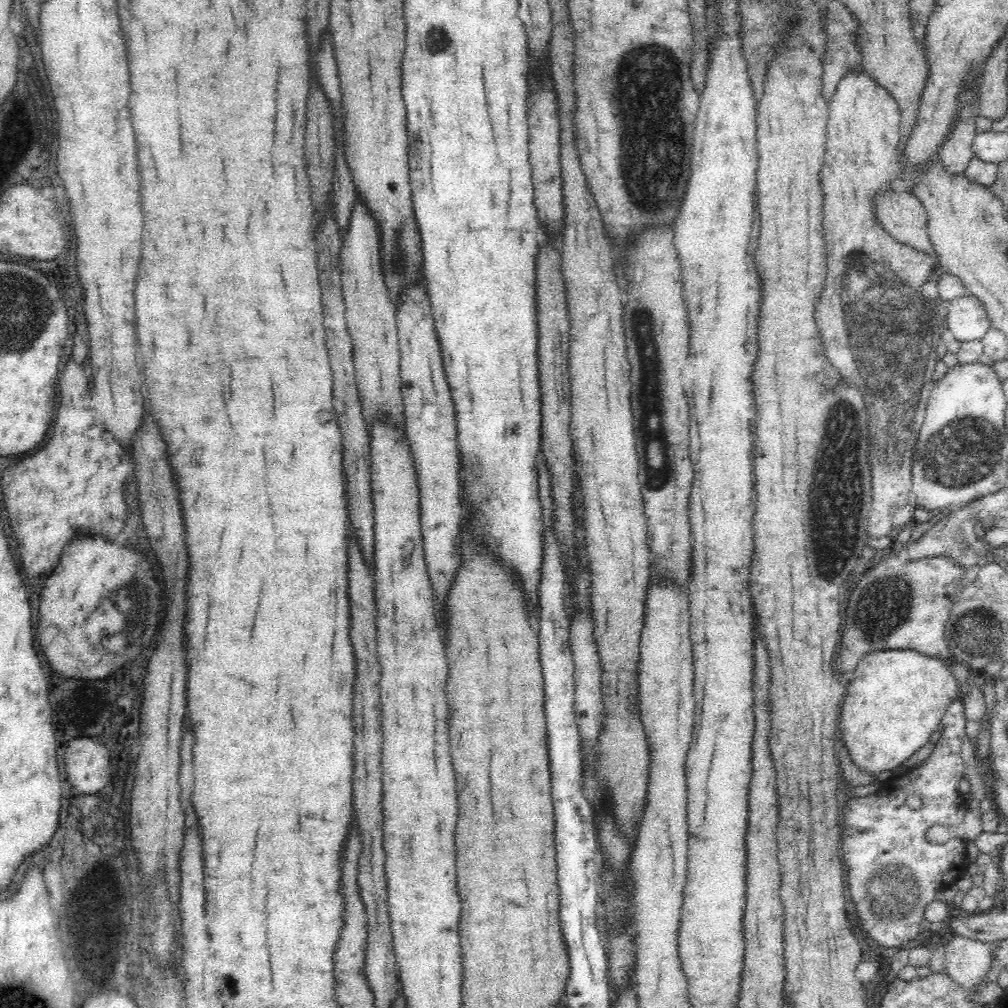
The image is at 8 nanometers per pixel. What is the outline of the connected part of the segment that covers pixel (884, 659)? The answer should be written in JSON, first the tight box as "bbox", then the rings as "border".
{"bbox":[838,649,962,776],"border":[[[910,649],[875,650],[860,660],[854,670],[854,680],[848,684],[846,698],[841,704],[838,725],[843,745],[862,772],[877,776],[884,770],[892,771],[929,742],[932,732],[939,728],[950,702],[960,698],[960,683],[953,672],[953,667],[959,663],[962,662],[947,662]]]}

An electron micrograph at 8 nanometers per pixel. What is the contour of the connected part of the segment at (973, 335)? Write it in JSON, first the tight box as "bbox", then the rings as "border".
{"bbox":[946,295,991,342],"border":[[[972,295],[952,299],[947,307],[946,324],[953,338],[960,342],[981,340],[991,328],[984,304]]]}

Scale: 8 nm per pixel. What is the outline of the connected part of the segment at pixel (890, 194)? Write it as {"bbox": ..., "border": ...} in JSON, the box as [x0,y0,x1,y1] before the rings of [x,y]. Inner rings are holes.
{"bbox":[873,190,933,254],"border":[[[892,190],[880,191],[873,202],[877,222],[896,242],[933,254],[926,209],[910,190],[900,194]]]}

